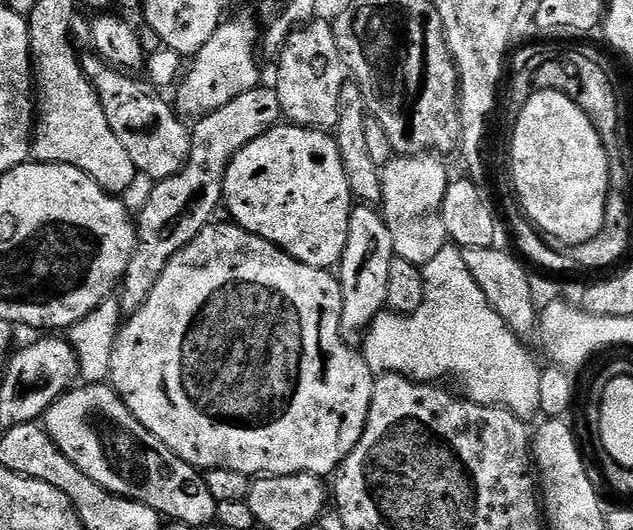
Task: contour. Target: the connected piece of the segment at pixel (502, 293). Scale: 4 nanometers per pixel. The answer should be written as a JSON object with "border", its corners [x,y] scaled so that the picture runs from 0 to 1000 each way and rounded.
{"border":[[[790,462],[736,466],[731,468],[733,491],[749,530],[755,530],[755,545],[761,545],[768,568],[774,568],[774,575],[790,592],[793,606],[799,606],[799,613],[814,632],[834,636],[834,630],[839,625],[842,630],[850,617],[850,572],[847,579],[847,564],[840,558],[840,534],[834,528],[836,506],[814,479],[809,483],[793,468]]]}

